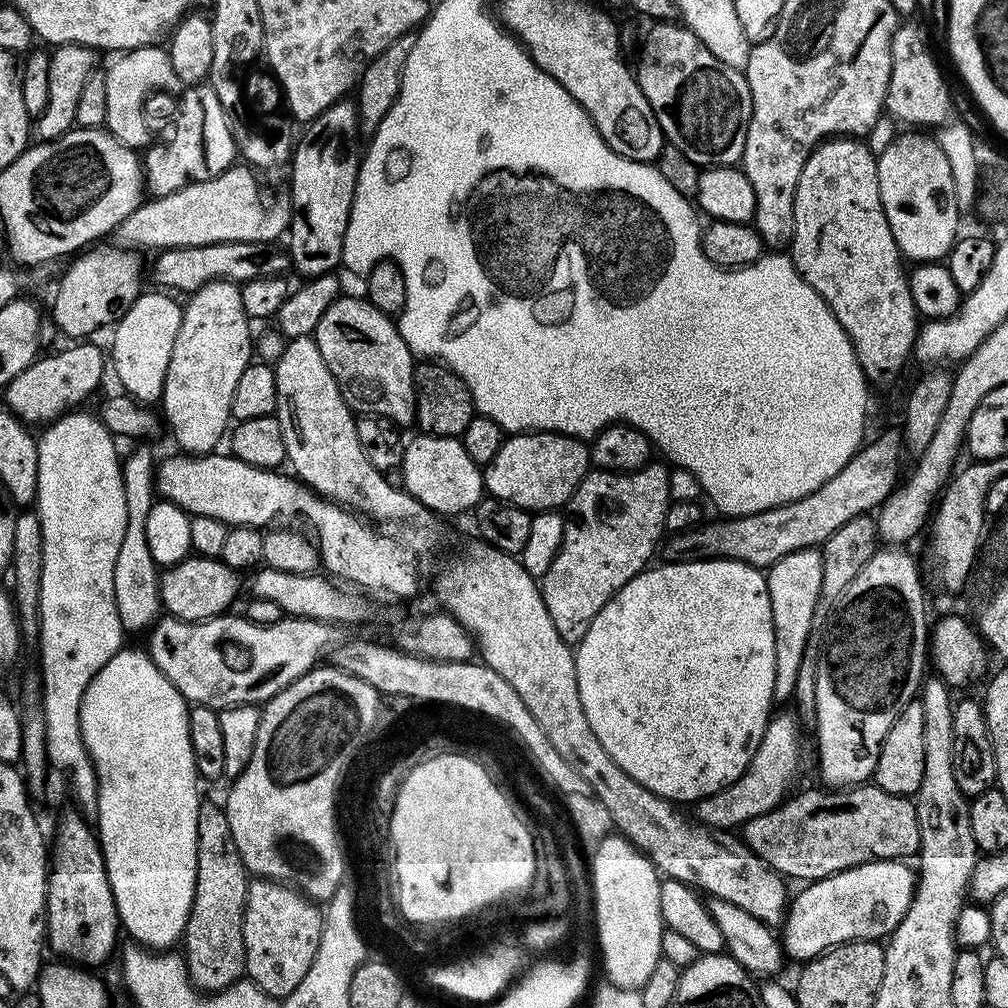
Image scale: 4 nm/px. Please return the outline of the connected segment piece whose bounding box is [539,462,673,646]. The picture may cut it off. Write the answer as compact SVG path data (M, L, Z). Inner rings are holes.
M650 462L636 472L589 471L567 502L562 546L554 562L550 562L550 570L546 570L539 581L539 586L546 610L550 610L550 618L554 621L554 630L558 630L570 646L579 645L580 640L586 638L586 630L590 630L590 622L594 622L602 606L606 606L606 602L610 602L612 595L622 590L626 582L649 567L648 559L655 552L657 555L665 539L666 510L672 505L673 498L669 469L663 463L656 463Z

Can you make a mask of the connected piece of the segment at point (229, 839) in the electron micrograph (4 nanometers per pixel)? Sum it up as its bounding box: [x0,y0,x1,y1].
[182,822,249,994]

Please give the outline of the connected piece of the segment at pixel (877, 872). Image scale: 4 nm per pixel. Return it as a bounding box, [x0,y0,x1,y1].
[782,860,917,962]

